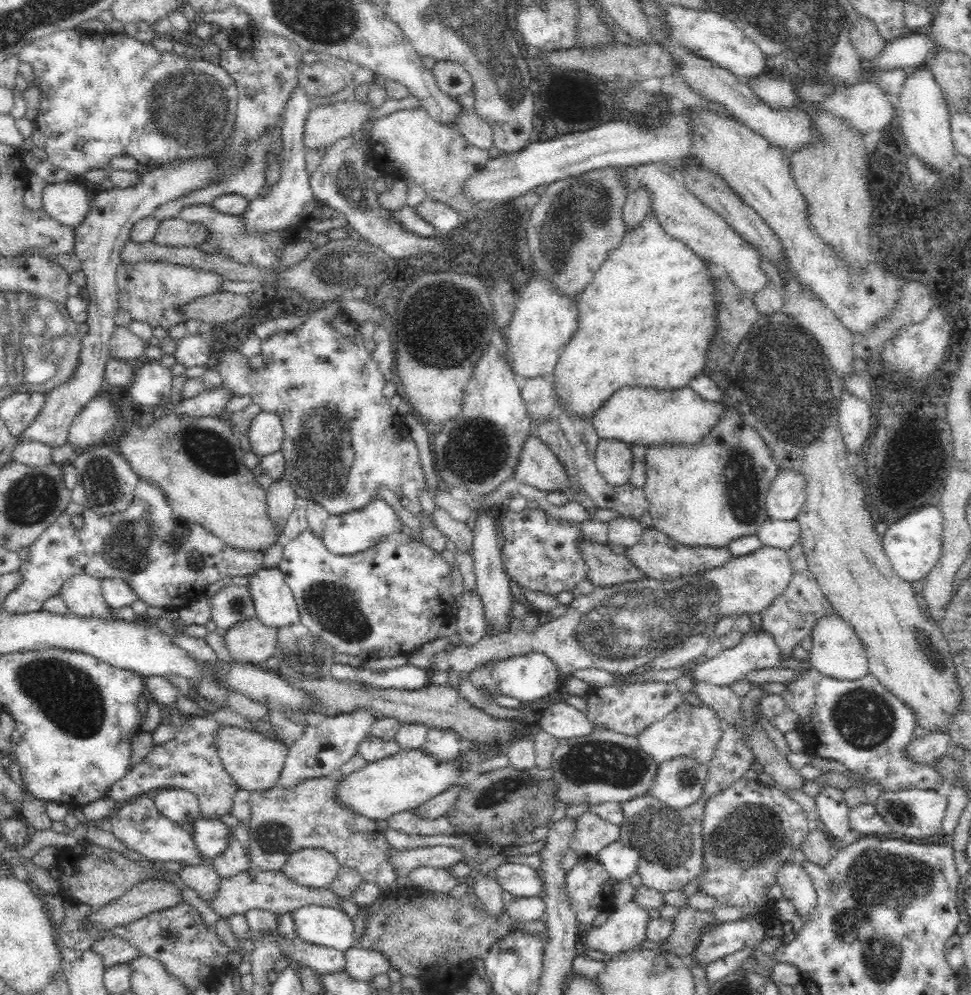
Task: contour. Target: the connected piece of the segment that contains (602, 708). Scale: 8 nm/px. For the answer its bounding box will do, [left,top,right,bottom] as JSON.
[585,682,684,737]

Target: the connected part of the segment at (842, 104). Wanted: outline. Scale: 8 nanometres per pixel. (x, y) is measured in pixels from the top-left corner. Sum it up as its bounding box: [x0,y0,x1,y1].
[822,79,896,154]

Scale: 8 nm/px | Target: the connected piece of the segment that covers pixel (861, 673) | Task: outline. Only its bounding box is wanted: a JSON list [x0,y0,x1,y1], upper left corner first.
[809,612,869,680]

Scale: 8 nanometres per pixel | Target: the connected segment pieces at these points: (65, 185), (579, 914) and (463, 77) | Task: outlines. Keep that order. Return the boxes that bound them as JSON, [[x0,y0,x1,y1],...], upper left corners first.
[[43,180,92,226],[566,859,614,924],[431,60,473,96]]

